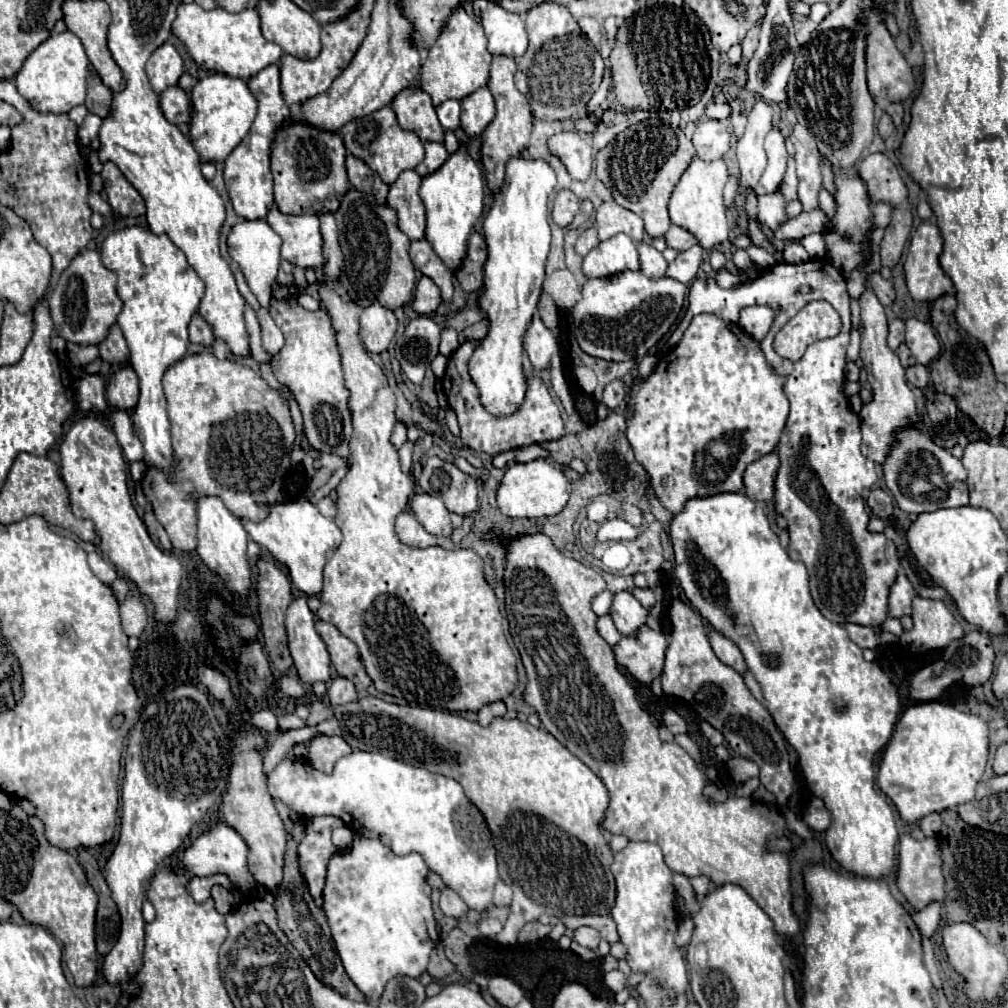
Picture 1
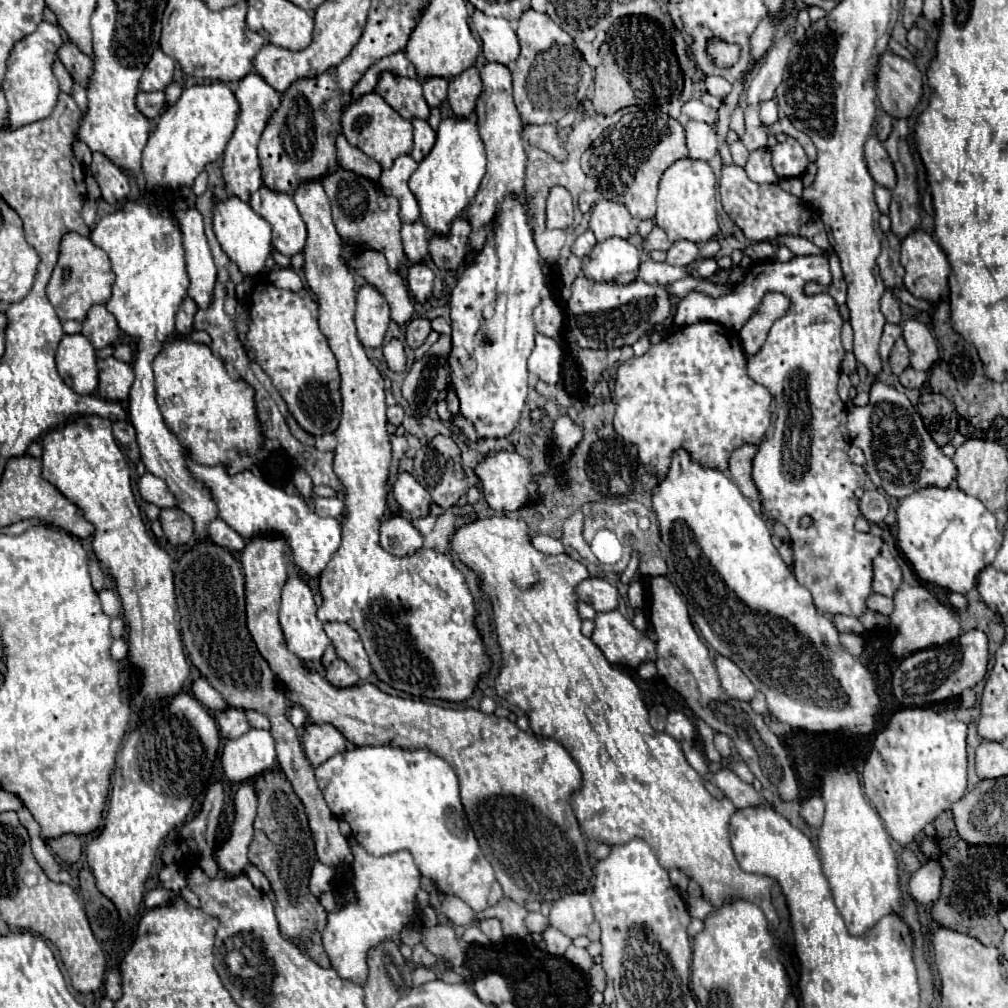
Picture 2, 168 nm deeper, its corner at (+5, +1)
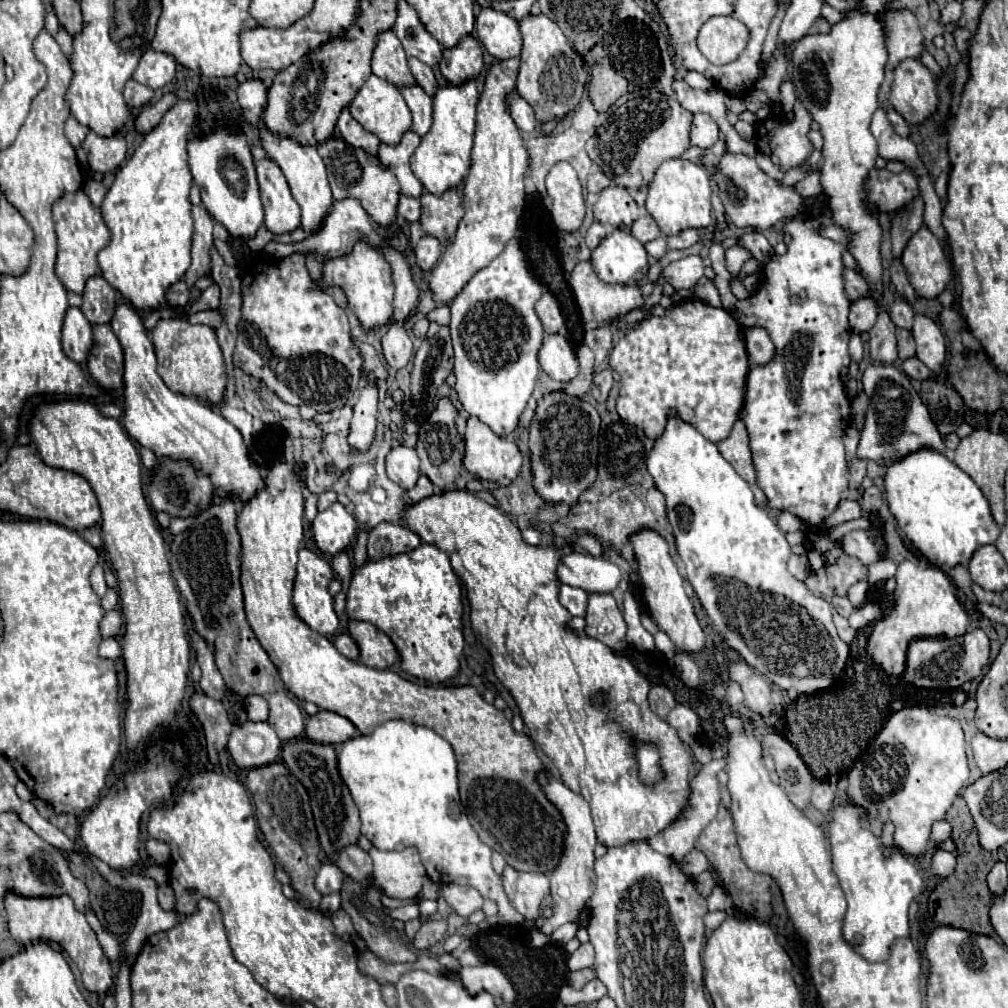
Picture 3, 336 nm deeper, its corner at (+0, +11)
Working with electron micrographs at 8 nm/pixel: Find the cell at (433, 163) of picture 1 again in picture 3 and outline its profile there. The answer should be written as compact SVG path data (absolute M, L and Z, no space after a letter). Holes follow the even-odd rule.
M419 84L401 86L399 92L405 98L409 110L413 112L413 126L411 126L411 130L417 132L419 136L427 134L429 128L431 128L431 112L433 112L431 98L423 92L423 88Z

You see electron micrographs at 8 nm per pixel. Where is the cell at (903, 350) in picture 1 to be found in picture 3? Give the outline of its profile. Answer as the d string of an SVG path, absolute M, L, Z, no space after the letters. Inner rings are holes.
M897 328L897 330L895 330L895 336L897 336L899 358L901 358L901 360L907 360L907 358L915 356L915 342L913 342L911 332L909 332L909 330L901 330L901 328Z

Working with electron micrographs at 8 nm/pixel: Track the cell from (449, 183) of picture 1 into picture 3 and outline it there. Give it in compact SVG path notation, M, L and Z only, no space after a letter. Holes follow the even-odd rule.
M467 80L459 86L439 86L433 96L433 124L427 136L421 138L419 148L411 156L411 170L421 180L427 192L441 194L447 188L459 186L469 170L469 154L475 136L475 112L479 102L479 90L475 80Z

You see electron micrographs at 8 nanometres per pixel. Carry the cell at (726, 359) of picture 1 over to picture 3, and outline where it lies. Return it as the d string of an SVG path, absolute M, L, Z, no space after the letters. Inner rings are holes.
M683 300L683 302L679 302L679 304L671 304L671 306L665 310L665 316L651 316L651 318L639 322L633 330L629 330L629 332L617 342L617 346L615 346L613 352L611 352L611 360L609 360L609 362L611 362L611 368L621 374L621 394L619 394L616 403L616 410L621 420L625 420L625 422L629 422L629 424L641 428L651 440L655 440L655 438L661 436L661 432L663 432L663 428L665 428L665 424L667 424L667 418L669 418L671 410L675 410L681 420L691 422L707 440L711 440L711 442L721 442L721 440L725 440L725 438L729 436L729 432L731 432L733 422L739 418L739 412L741 412L741 406L743 406L743 398L745 398L745 378L747 378L747 370L749 370L749 360L747 360L747 350L745 350L743 334L745 334L745 332L743 332L743 326L741 326L727 310L715 308L715 306L711 306L711 304L703 302L703 300Z

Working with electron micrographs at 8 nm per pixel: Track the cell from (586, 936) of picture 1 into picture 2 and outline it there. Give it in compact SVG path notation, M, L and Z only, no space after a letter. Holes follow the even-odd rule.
M590 892L572 894L554 902L550 910L550 924L572 940L578 936L586 936L594 920L588 896Z

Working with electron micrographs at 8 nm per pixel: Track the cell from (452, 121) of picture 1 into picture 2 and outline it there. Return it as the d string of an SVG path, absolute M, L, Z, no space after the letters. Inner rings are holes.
M430 78L422 82L424 88L424 98L430 108L440 108L446 102L446 90L448 90L448 80L444 78Z

